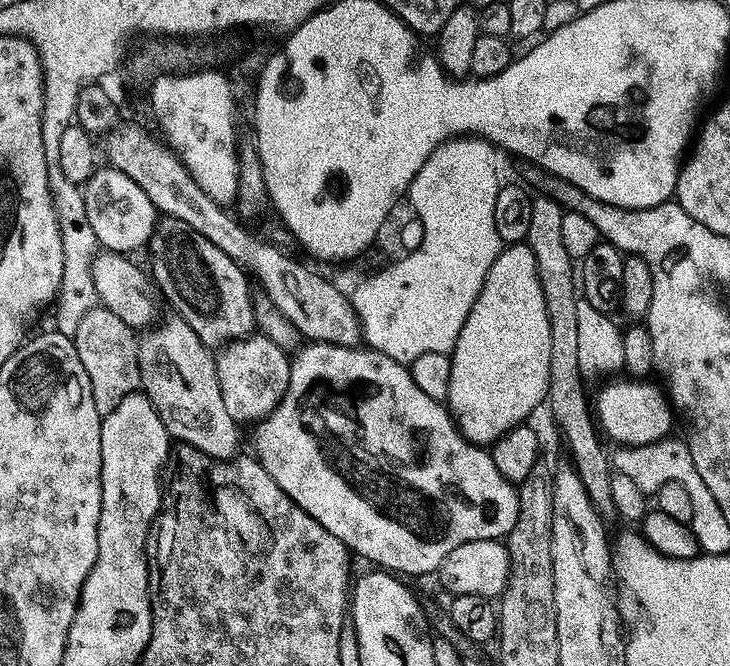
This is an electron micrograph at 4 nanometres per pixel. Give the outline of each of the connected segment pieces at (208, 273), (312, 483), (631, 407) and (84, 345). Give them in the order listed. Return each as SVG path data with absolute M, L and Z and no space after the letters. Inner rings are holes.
M164 216L157 219L146 252L152 255L150 276L159 295L172 303L171 311L187 322L207 348L216 350L253 335L256 328L256 315L252 309L253 285L245 269L222 254L214 242L202 238L202 234L186 226L186 222Z
M305 343L295 349L290 360L290 382L279 406L263 420L255 425L256 433L252 436L252 444L256 447L255 459L260 465L282 486L282 490L288 495L314 522L318 522L334 538L343 542L349 553L361 556L369 560L369 565L380 570L387 570L401 577L424 576L427 572L435 573L440 564L462 542L474 542L475 540L500 540L507 537L508 531L518 522L518 508L520 493L517 485L511 484L502 474L498 474L498 466L494 466L494 458L487 447L479 444L471 444L457 428L451 412L441 401L428 397L418 385L414 383L411 371L405 365L394 362L386 354L373 352L367 346L338 346L337 344Z
M644 378L609 379L608 385L594 396L594 420L599 431L616 446L653 444L665 439L672 428L674 409L665 393Z
M102 306L94 307L82 323L78 325L78 334L74 338L78 359L82 361L82 367L90 378L90 386L94 394L94 406L101 417L110 414L122 398L126 398L131 392L140 388L140 367L138 366L138 350L140 341L137 333L118 314L110 314Z

